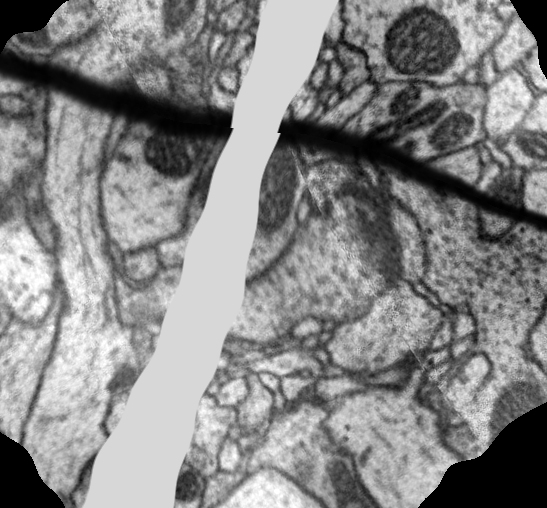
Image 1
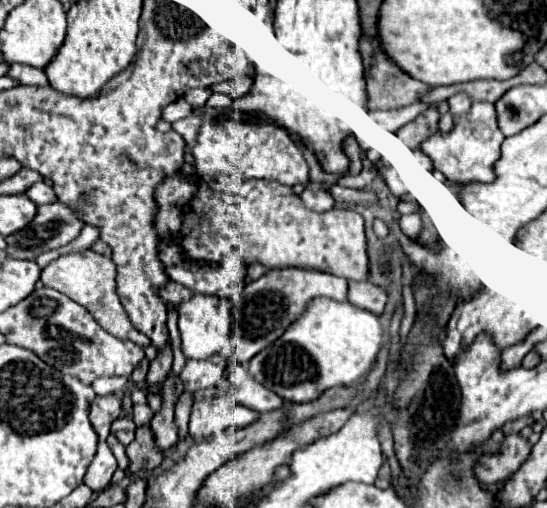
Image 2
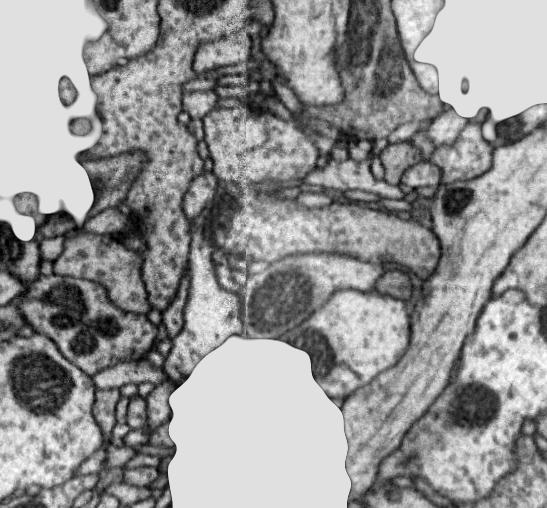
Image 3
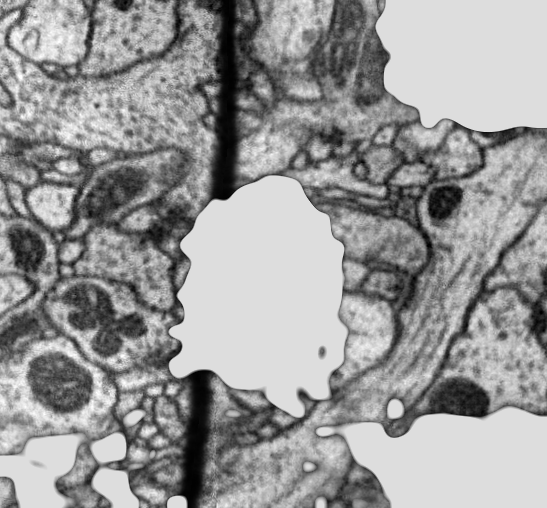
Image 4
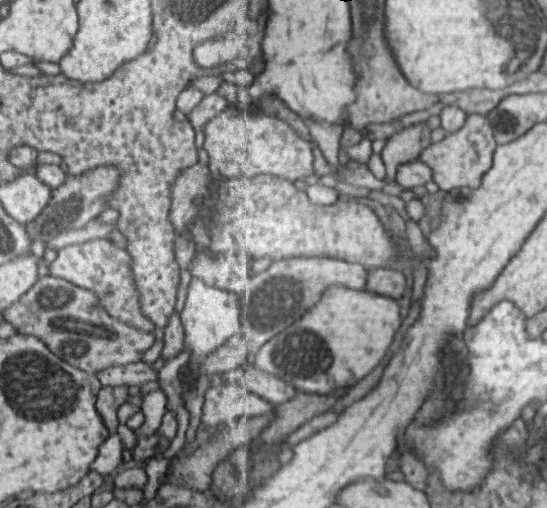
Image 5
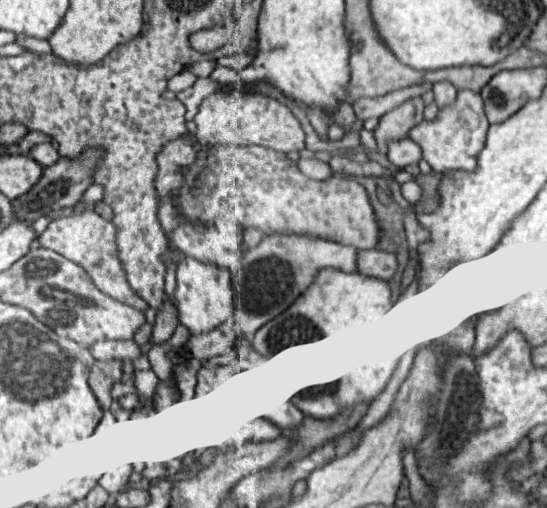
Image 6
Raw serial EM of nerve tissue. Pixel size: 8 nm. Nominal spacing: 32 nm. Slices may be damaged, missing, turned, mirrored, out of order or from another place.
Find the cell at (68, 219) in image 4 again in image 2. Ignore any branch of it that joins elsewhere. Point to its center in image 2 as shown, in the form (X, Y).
(9, 213)

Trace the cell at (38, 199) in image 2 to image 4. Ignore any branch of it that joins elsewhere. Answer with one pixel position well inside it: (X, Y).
(72, 166)

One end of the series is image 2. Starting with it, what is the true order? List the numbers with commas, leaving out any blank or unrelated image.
2, 6, 5, 1, 3, 4

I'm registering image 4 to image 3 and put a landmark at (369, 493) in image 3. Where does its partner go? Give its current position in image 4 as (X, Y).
(342, 492)

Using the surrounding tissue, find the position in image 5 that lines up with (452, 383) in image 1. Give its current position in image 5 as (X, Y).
(233, 59)

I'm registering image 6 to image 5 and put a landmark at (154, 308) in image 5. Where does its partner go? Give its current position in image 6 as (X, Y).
(145, 282)

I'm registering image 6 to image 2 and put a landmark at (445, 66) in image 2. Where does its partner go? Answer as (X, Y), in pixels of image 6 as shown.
(430, 50)

